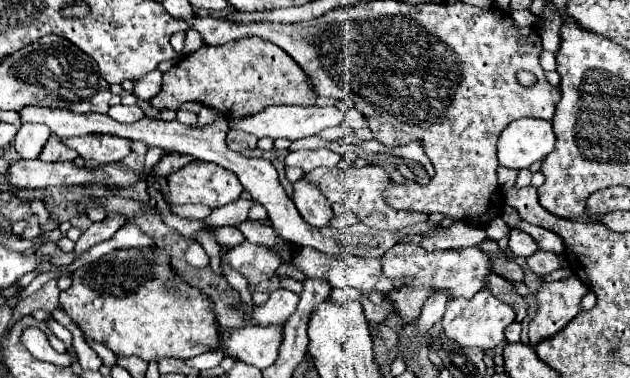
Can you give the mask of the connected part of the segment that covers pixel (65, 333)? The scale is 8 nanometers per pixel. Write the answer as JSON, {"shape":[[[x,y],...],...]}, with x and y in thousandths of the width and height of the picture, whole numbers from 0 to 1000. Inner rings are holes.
{"shape":[[[76,844],[75,865],[105,913],[105,929],[111,934],[114,958],[124,955],[121,929],[114,921],[114,884],[100,860],[86,844]]]}

